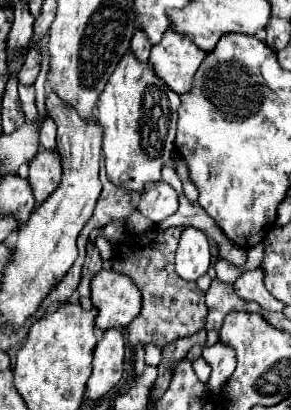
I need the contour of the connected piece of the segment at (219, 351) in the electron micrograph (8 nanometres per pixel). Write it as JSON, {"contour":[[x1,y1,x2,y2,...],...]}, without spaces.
{"contour":[[215,343,211,347,203,347,203,359,213,367,211,377,205,383,205,389,209,393,215,393,233,375,233,369,235,369,233,349,227,347,227,345,223,345,223,343]]}

